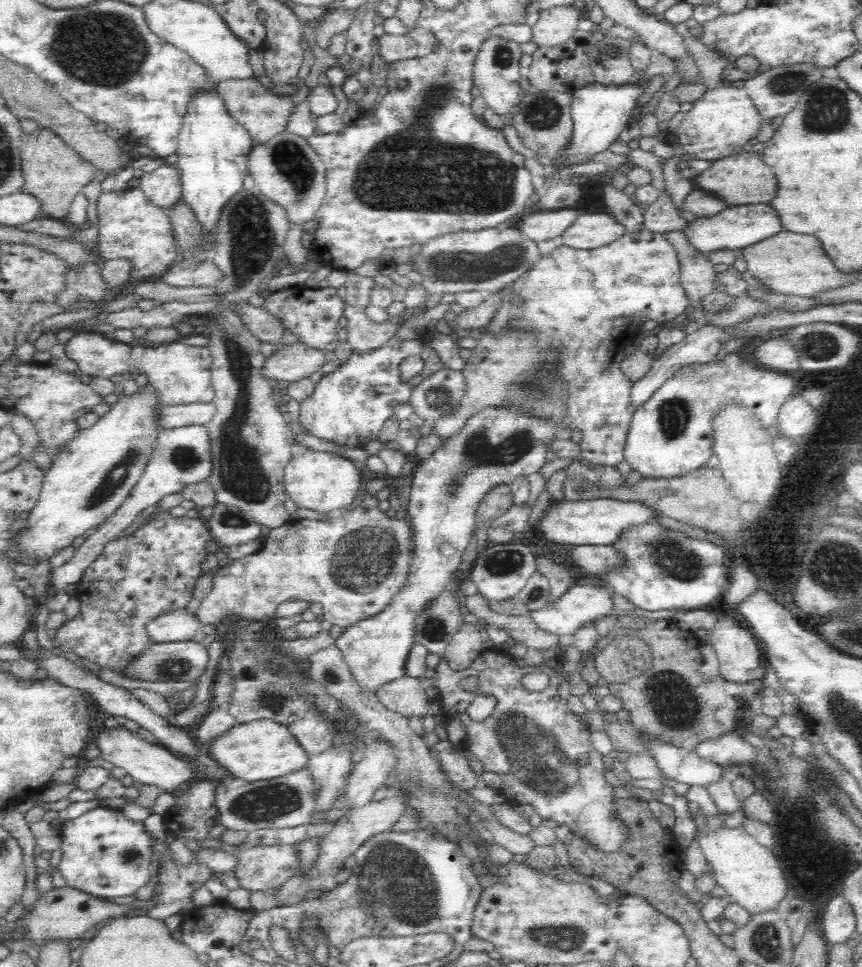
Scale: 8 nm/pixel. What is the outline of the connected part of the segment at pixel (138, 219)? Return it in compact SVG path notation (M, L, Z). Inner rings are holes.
M127 187L118 192L101 192L97 198L99 264L115 258L132 261L128 283L157 281L180 259L168 212L146 198L140 187Z

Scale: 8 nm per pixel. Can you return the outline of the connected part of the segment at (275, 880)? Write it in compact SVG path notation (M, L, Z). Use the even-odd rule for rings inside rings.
M294 845L254 846L232 852L236 855L239 866L234 876L239 880L239 886L254 893L259 890L278 888L297 874L300 863Z

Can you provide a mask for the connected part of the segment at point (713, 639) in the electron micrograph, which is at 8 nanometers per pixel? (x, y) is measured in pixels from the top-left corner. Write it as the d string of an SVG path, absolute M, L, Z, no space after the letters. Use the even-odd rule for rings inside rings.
M726 614L717 618L708 642L716 652L722 678L743 684L762 678L760 645L754 634L734 618Z

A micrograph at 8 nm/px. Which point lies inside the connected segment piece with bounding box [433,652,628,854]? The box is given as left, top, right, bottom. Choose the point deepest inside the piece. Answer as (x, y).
(532, 740)

